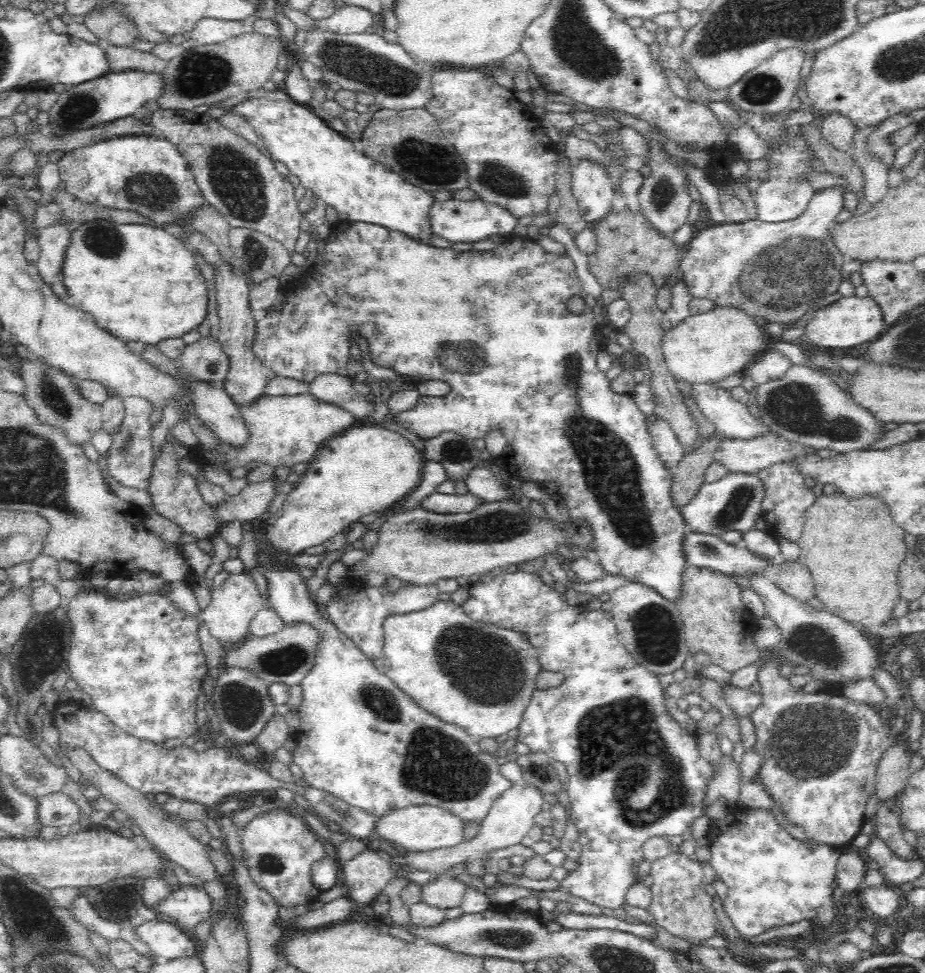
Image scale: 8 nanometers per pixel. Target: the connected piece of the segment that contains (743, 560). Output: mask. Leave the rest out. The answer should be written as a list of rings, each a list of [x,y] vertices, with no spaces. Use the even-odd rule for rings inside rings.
[[[691,530],[684,534],[682,538],[682,553],[684,553],[684,566],[696,568],[709,568],[710,570],[722,573],[725,575],[740,575],[754,574],[754,572],[764,572],[766,569],[773,568],[777,570],[776,566],[772,566],[764,559],[750,553],[740,539],[736,544],[728,544],[720,540],[719,536],[711,534],[702,534],[701,532],[692,532]]]

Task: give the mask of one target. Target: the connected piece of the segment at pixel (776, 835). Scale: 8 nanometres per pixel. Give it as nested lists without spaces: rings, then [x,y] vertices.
[[[744,805],[727,807],[727,814],[718,820],[712,819],[711,828],[710,828],[710,839],[714,842],[713,845],[713,856],[710,859],[709,864],[714,869],[716,873],[716,878],[722,883],[726,885],[727,897],[723,902],[723,908],[726,914],[731,918],[735,929],[741,934],[742,937],[752,938],[762,934],[762,932],[766,932],[766,930],[770,930],[770,928],[774,928],[774,926],[786,926],[786,924],[794,924],[794,922],[800,922],[803,918],[806,920],[810,920],[811,922],[817,921],[820,928],[822,926],[828,926],[828,924],[832,924],[832,918],[834,916],[839,917],[839,913],[837,913],[837,908],[839,908],[839,903],[836,906],[832,903],[832,884],[834,884],[835,876],[837,874],[837,864],[838,858],[840,858],[840,854],[834,850],[834,847],[827,846],[826,844],[812,844],[810,842],[799,842],[795,840],[784,828],[781,828],[779,825],[776,816],[772,814],[772,812],[767,809],[756,809],[752,807],[746,807]]]

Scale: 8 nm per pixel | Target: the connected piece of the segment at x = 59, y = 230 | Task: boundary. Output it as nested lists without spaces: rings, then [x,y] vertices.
[[[54,225],[39,230],[37,238],[40,256],[35,265],[43,286],[50,288],[62,278],[63,262],[71,239],[66,225]]]

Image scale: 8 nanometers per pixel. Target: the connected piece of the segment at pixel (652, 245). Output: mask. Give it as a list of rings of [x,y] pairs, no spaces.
[[[626,207],[618,213],[609,212],[604,219],[592,225],[594,229],[598,250],[587,258],[589,271],[597,278],[602,288],[618,288],[624,274],[645,272],[652,277],[657,288],[662,288],[666,280],[674,282],[678,265],[685,252],[686,245],[674,245],[672,239],[662,237],[646,217],[641,214],[634,215]]]

